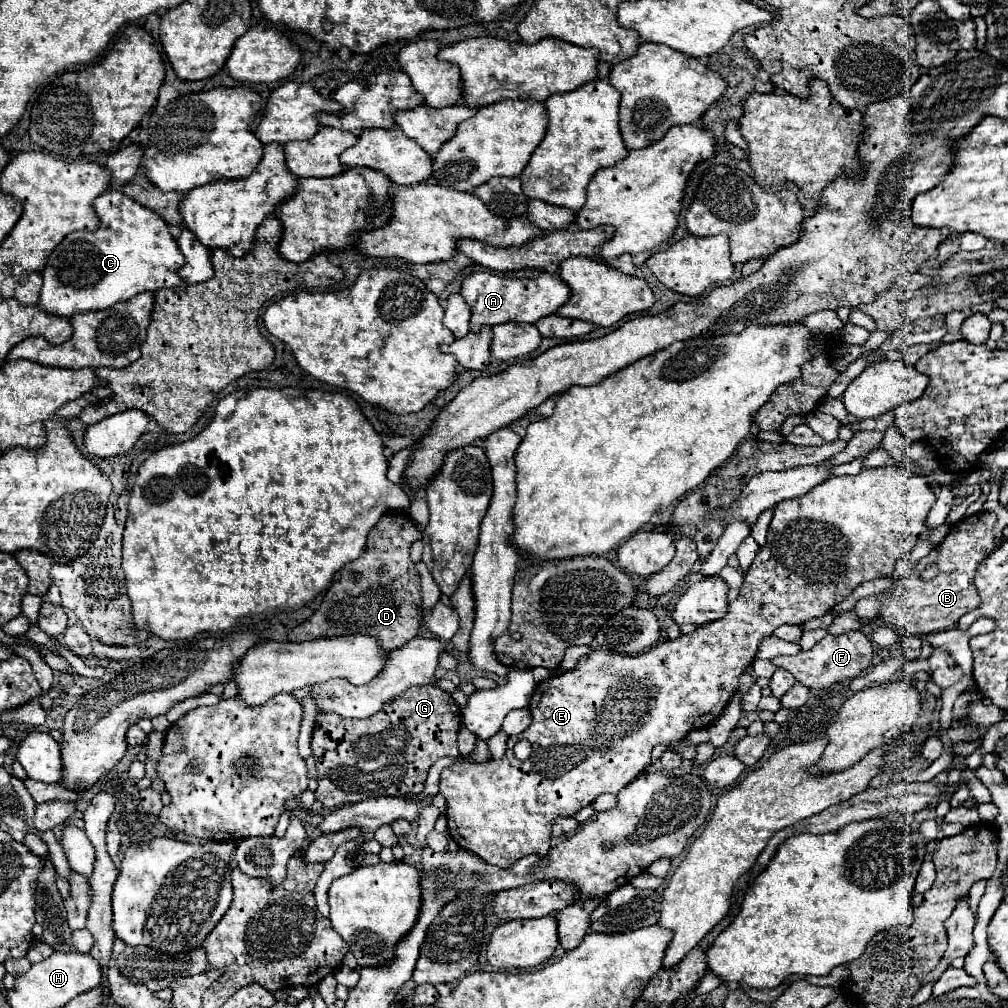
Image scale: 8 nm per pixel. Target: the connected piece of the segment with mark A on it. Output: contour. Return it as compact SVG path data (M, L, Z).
M472 273L462 281L460 295L466 299L472 311L470 331L478 333L482 325L498 325L508 321L518 323L536 323L538 319L552 315L560 305L564 305L570 297L568 285L552 273L540 273L538 277L502 277L494 273Z

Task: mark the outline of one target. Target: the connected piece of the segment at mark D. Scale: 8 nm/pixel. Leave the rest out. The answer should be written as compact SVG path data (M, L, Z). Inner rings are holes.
M400 509L384 513L378 525L368 533L364 553L338 571L338 577L324 593L320 607L306 623L288 633L288 641L302 643L320 637L330 639L366 633L378 641L382 651L392 651L416 637L418 627L422 625L422 589L418 569L410 559L410 545L420 537L422 531L416 527L410 513ZM380 567L386 567L382 575L378 573ZM352 573L360 575L358 583L352 581Z

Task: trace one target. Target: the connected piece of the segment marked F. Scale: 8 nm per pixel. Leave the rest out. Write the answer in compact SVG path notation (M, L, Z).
M850 631L842 635L826 635L822 641L818 641L810 651L800 651L794 657L774 657L772 663L776 667L782 667L794 675L796 681L810 689L828 687L832 683L848 681L858 677L870 663L872 663L872 643L862 631Z

